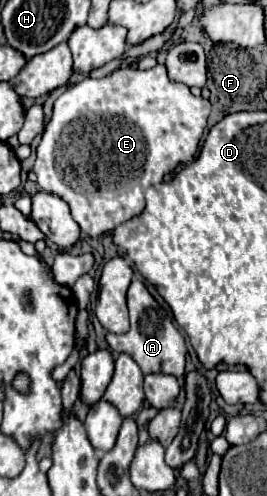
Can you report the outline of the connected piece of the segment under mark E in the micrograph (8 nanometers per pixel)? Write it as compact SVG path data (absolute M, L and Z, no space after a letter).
M156 65L148 71L120 67L102 79L84 77L54 101L50 123L36 149L34 173L38 185L70 205L72 217L84 233L90 237L110 233L120 223L142 213L144 191L150 185L162 183L178 165L194 159L208 115L210 101L194 97L186 85L170 83L164 65Z

